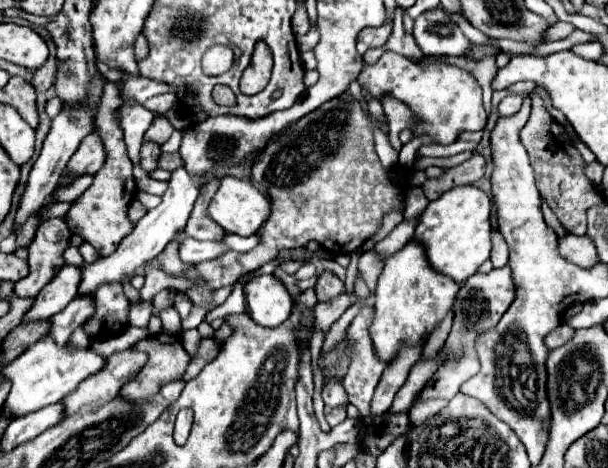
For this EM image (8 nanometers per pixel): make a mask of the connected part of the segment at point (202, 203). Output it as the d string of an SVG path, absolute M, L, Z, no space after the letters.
M208 185L208 189L204 189L204 193L200 193L196 205L194 205L194 211L192 211L192 217L188 219L188 225L186 225L186 235L192 237L192 239L200 239L200 241L222 241L226 231L210 219L208 215L208 205L216 193L218 185Z

